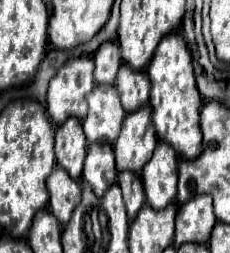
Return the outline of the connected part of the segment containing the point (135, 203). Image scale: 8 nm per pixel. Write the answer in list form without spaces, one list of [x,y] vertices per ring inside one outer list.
[[[121,171],[119,173],[119,185],[123,189],[123,201],[127,207],[127,215],[129,221],[135,219],[135,215],[139,213],[139,209],[145,203],[145,193],[143,193],[143,183],[139,179],[137,173],[131,171]]]

